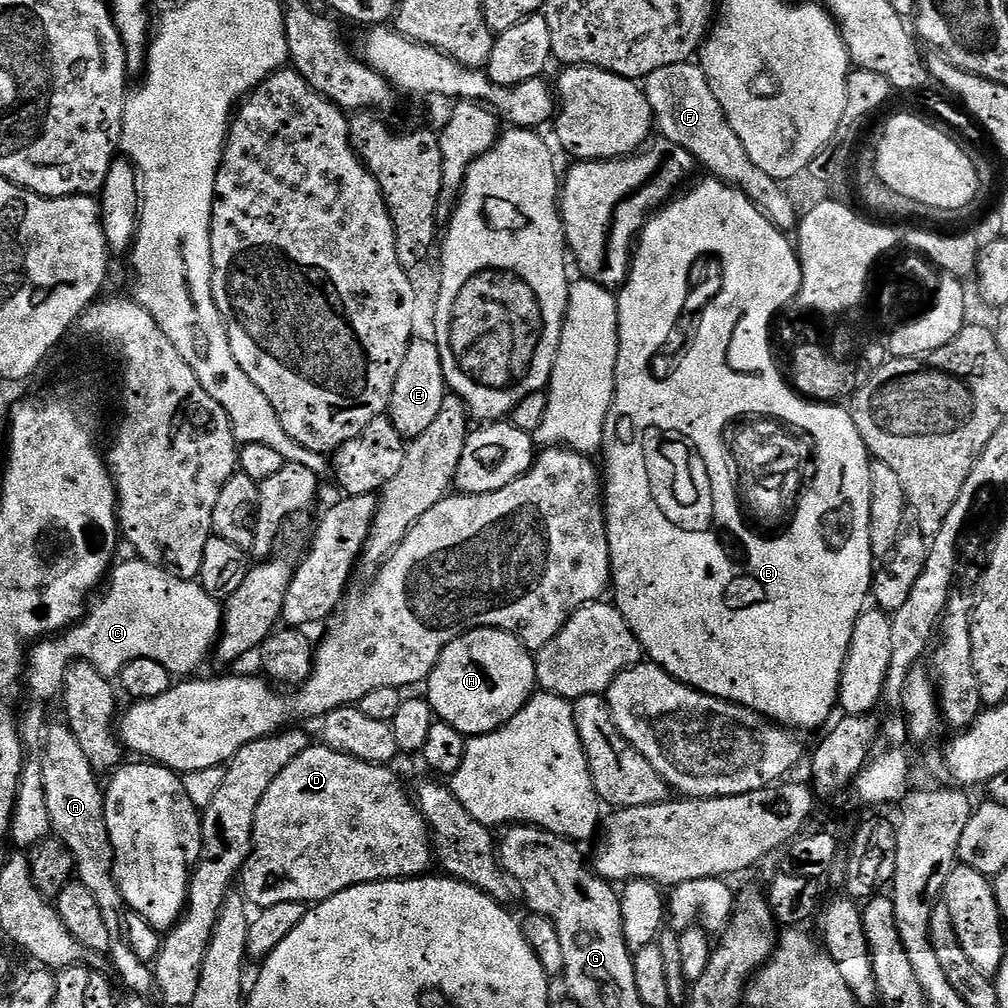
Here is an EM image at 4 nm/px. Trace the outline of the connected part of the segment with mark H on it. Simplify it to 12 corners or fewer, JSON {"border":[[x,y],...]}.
{"border":[[513,632],[442,650],[426,699],[464,737],[498,731],[537,691]]}

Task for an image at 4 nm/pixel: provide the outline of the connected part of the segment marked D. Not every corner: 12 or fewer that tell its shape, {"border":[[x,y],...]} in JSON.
{"border":[[310,746],[262,794],[243,895],[410,880],[434,840],[383,764]]}

